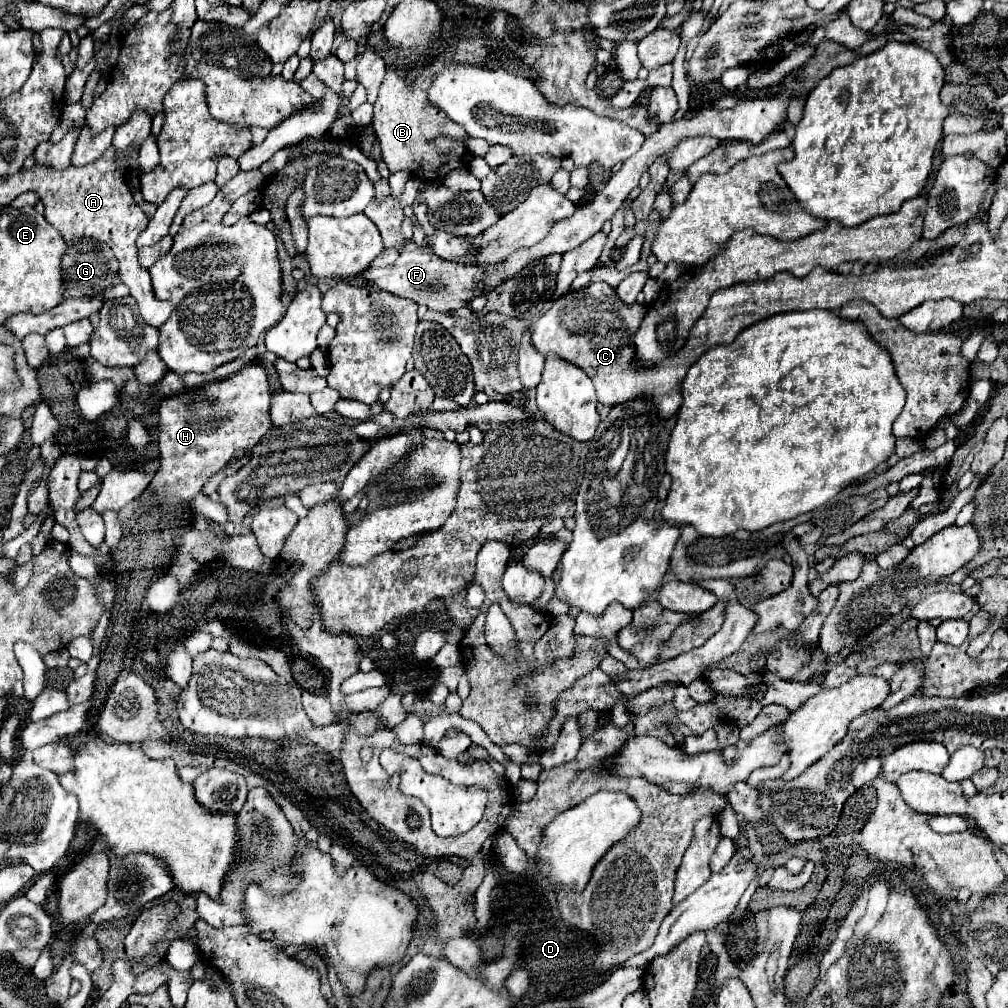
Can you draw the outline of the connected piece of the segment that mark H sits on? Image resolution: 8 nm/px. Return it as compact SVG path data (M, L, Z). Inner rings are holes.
M247 364L231 378L165 396L159 406L161 466L151 482L151 490L119 510L119 522L127 524L133 512L145 504L169 504L175 510L179 504L191 502L211 474L239 452L249 452L273 428L269 406L271 390L261 364Z

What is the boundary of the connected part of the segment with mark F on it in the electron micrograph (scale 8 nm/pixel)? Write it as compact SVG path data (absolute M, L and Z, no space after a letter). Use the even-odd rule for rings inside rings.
M407 240L403 248L385 248L383 256L379 256L379 260L375 260L375 264L371 264L367 272L363 272L363 278L395 296L425 304L429 310L451 312L463 308L471 300L471 288L483 278L483 268L439 260L439 256L435 256L429 246L423 248L417 246L413 240Z

